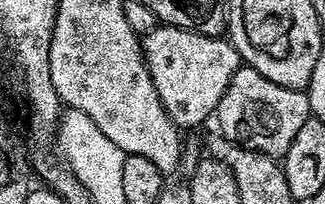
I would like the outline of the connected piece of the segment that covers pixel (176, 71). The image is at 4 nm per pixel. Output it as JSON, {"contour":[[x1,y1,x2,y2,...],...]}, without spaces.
{"contour":[[160,24,142,38,141,44,143,58,147,61,149,75,153,79,153,87,157,87,157,95,173,123,183,131,201,124,206,117,210,118,214,114,221,103,221,95,225,95,225,87,229,87,233,75,241,67,239,53,231,46,230,40,206,37,192,29,178,29,176,25]]}

